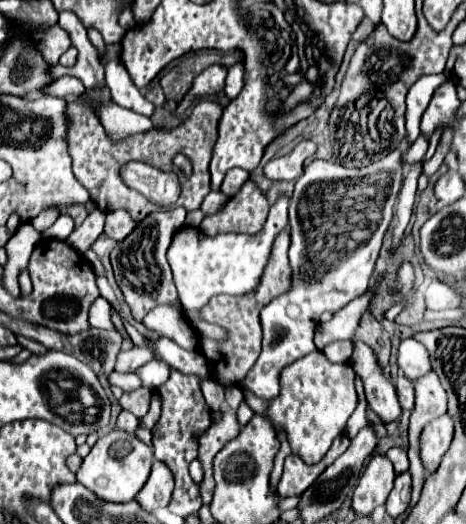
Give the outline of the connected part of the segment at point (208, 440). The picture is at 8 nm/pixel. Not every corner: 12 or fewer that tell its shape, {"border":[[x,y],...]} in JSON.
{"border":[[233,411],[199,439],[199,461],[205,469],[201,483],[203,503],[213,495],[213,459],[239,435]]}

